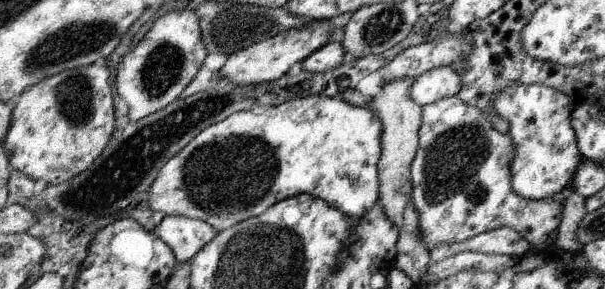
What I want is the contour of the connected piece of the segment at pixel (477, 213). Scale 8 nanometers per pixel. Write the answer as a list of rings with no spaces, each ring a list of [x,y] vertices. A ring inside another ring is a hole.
[[[457,95],[424,106],[420,148],[413,160],[414,206],[418,214],[422,214],[419,230],[421,241],[428,249],[442,244],[452,246],[503,226],[517,230],[538,251],[554,244],[566,198],[574,191],[573,178],[570,185],[547,200],[522,198],[514,190],[511,177],[511,165],[516,152],[515,142],[509,132],[501,133],[485,117],[482,109],[466,103]]]

